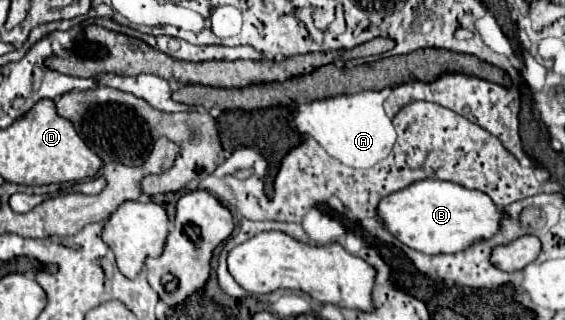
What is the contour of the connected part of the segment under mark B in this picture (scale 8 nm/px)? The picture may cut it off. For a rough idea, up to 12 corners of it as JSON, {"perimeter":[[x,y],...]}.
{"perimeter":[[418,180],[378,202],[394,238],[460,252],[506,216],[484,192]]}

